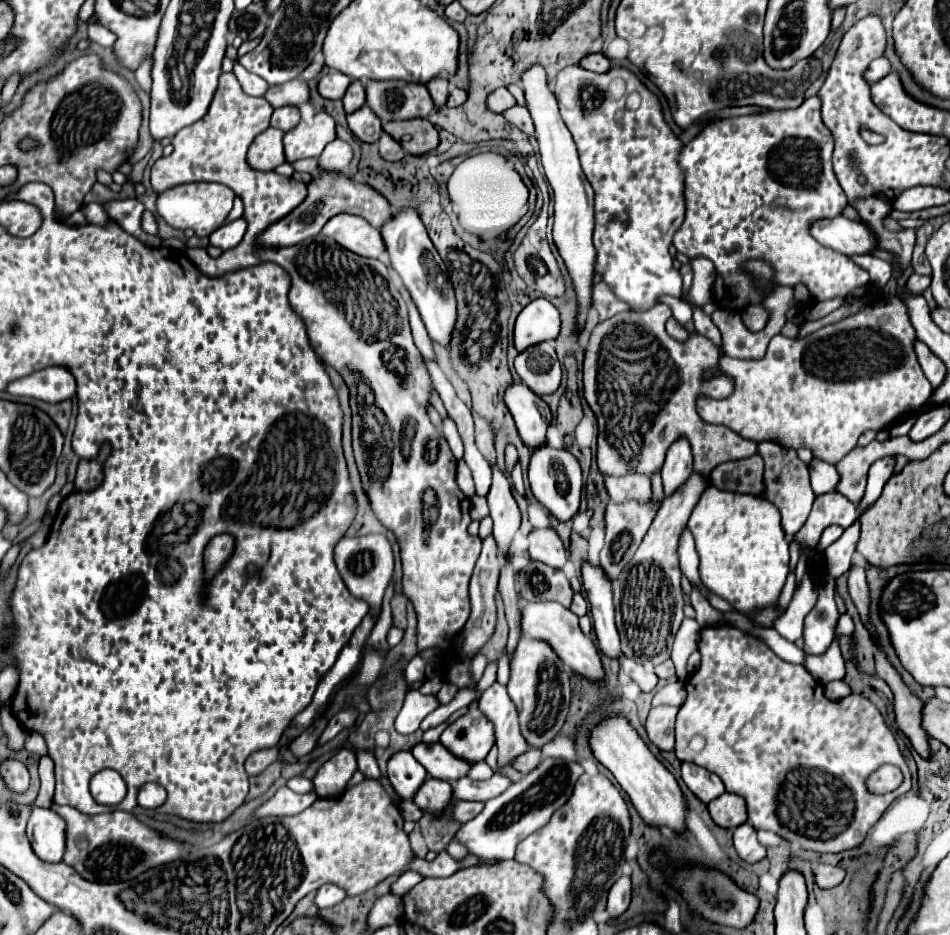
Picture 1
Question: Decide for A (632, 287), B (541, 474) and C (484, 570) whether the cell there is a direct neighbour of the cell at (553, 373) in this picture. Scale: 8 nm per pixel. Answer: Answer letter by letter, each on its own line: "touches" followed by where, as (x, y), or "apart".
A: apart
B: apart
C: apart

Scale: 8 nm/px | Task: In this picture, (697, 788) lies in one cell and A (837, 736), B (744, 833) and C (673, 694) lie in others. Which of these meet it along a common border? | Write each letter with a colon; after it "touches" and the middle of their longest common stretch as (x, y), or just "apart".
A: touches (708, 771)
B: apart
C: apart

